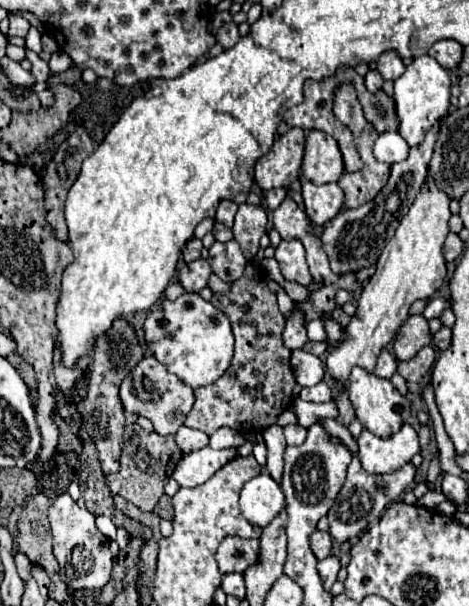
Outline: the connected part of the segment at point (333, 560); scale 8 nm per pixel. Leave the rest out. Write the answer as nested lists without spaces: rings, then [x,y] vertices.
[[[329,556],[327,560],[321,560],[321,562],[317,564],[317,568],[319,568],[319,574],[321,574],[323,586],[325,586],[327,590],[331,590],[333,582],[337,580],[337,572],[339,572],[339,568],[341,568],[339,558],[337,558],[337,556]]]

